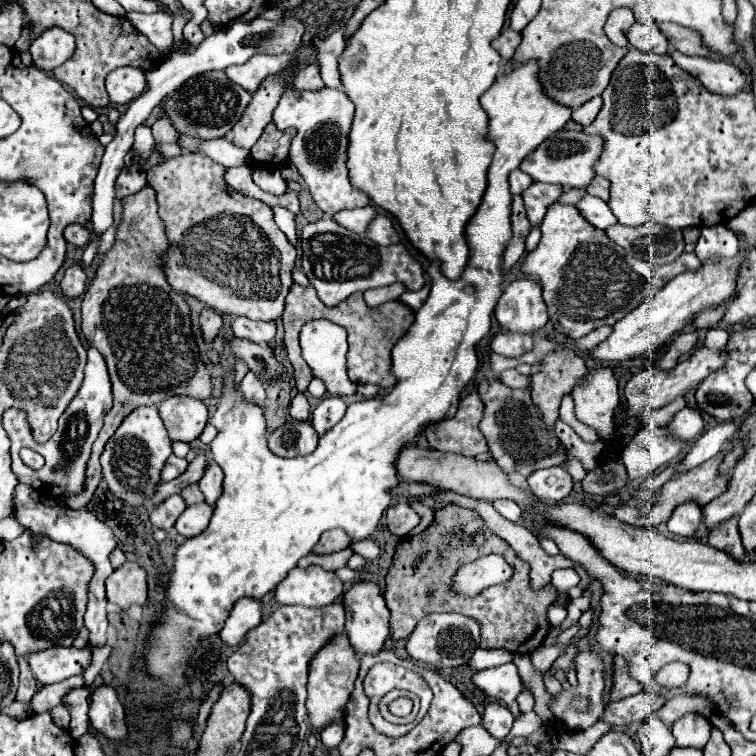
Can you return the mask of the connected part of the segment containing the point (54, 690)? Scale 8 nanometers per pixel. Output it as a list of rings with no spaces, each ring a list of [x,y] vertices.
[[[73,676],[65,682],[57,682],[57,684],[51,684],[51,686],[43,686],[43,690],[39,690],[31,702],[31,708],[33,712],[49,712],[53,706],[61,704],[61,698],[67,690],[71,688],[77,688],[77,686],[83,686],[85,684],[85,678],[83,676]]]

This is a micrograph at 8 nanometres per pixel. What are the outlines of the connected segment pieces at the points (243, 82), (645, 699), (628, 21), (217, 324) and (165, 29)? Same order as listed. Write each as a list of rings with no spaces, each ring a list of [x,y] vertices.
[[[257,54],[245,64],[235,64],[231,68],[225,68],[225,74],[231,78],[231,82],[243,86],[247,92],[255,92],[259,82],[263,82],[269,74],[287,68],[291,62],[293,62],[291,54],[283,54],[283,56]]]
[[[639,692],[635,696],[609,702],[605,706],[605,712],[601,714],[601,722],[607,722],[609,726],[623,726],[623,724],[633,724],[633,722],[643,722],[649,716],[655,714],[663,706],[661,696],[653,696],[647,692]]]
[[[617,8],[609,14],[609,20],[605,24],[605,34],[615,46],[629,46],[627,42],[627,30],[635,24],[633,12],[629,8]]]
[[[207,308],[207,310],[203,310],[201,316],[199,316],[199,326],[201,326],[201,332],[203,332],[203,340],[207,342],[207,346],[211,346],[213,338],[217,336],[219,328],[223,326],[223,318],[221,318],[215,310]]]
[[[129,12],[127,20],[143,34],[147,40],[159,48],[159,50],[171,50],[173,46],[173,32],[171,32],[171,22],[173,16],[169,12],[155,12],[155,14],[139,14],[139,12]]]

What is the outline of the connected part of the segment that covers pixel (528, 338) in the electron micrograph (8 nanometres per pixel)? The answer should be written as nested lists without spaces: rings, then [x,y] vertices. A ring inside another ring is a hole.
[[[501,332],[491,342],[491,350],[495,354],[507,356],[507,358],[519,358],[521,354],[529,352],[533,348],[533,336],[531,334],[515,334],[515,332]]]

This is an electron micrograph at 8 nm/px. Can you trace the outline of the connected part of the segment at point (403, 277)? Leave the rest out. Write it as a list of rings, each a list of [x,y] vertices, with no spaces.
[[[331,218],[307,224],[301,230],[301,250],[303,272],[317,290],[319,300],[329,308],[337,306],[353,292],[365,292],[395,282],[401,282],[405,290],[421,290],[425,284],[421,262],[403,244],[377,246],[365,234],[353,234]]]

